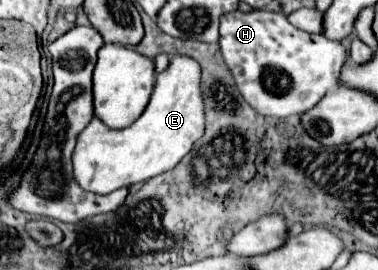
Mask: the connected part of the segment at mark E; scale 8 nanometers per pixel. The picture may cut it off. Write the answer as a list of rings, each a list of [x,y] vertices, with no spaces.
[[[174,54],[168,68],[156,74],[152,98],[134,124],[128,128],[110,130],[100,118],[92,118],[76,142],[72,160],[80,186],[96,194],[108,194],[174,168],[204,134],[200,72],[202,68],[192,56]]]

